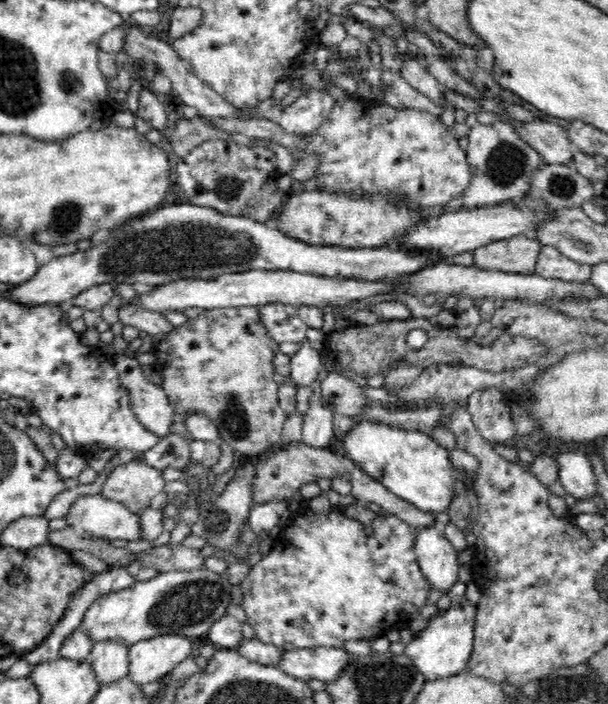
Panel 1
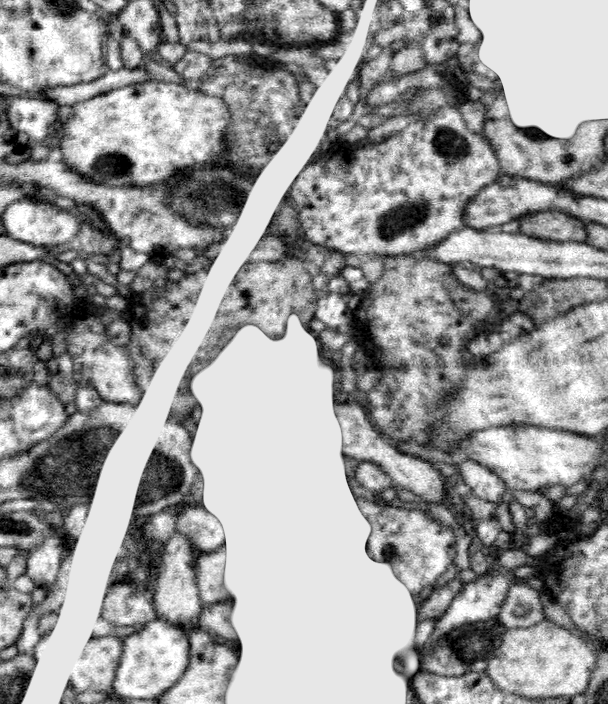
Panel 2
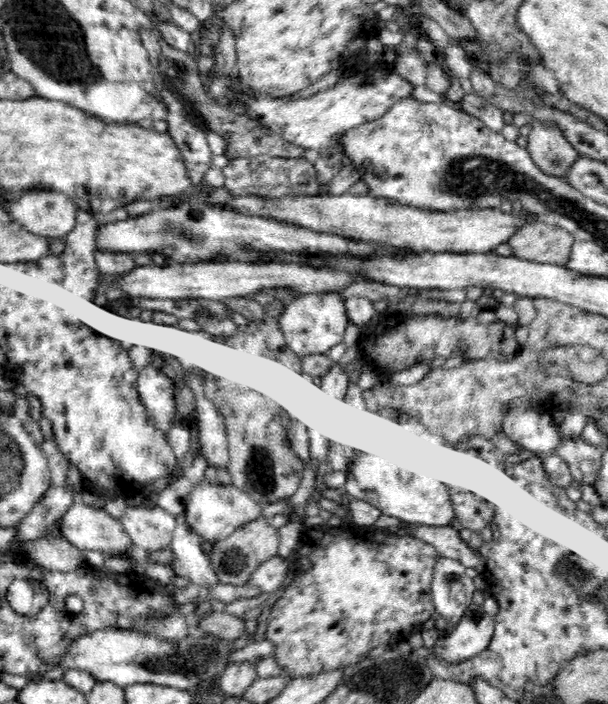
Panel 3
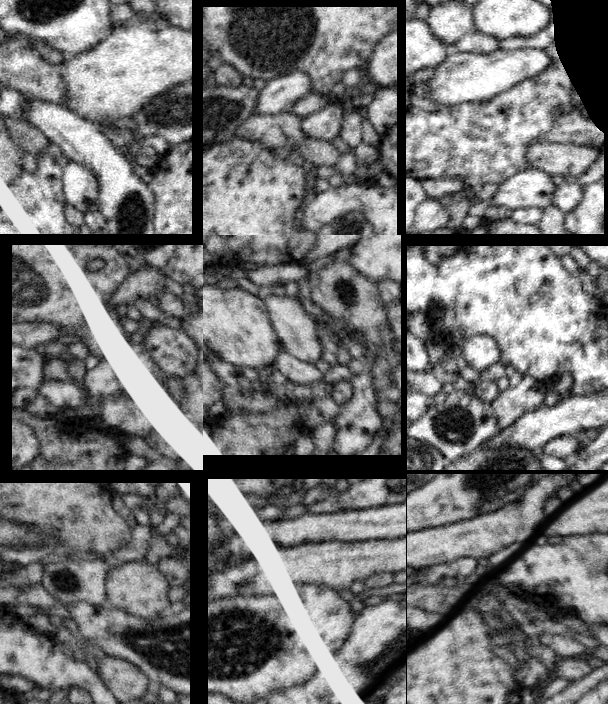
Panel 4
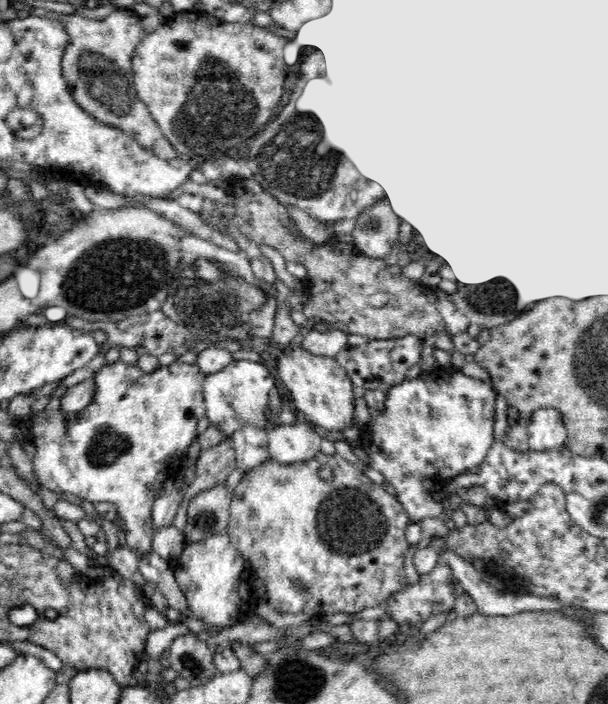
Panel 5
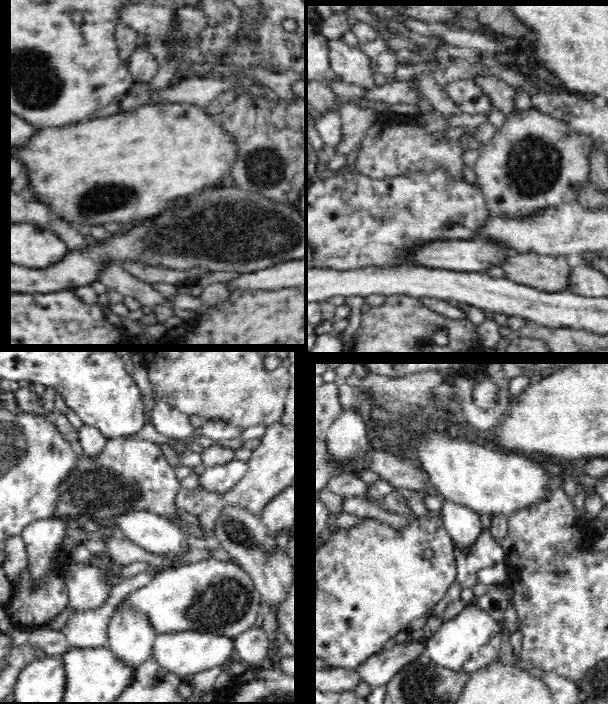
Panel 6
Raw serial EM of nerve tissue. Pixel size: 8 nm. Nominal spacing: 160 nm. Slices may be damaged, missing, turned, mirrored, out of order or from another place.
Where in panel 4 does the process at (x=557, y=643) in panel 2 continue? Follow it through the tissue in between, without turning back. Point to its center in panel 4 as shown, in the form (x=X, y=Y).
(x=146, y=57)

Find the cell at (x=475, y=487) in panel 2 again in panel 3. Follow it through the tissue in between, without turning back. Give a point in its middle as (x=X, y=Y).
(x=453, y=591)

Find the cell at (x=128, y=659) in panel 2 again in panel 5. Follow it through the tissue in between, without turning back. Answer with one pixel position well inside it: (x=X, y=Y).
(x=21, y=687)

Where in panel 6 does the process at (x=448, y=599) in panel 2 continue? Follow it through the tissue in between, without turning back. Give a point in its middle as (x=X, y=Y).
(x=380, y=668)

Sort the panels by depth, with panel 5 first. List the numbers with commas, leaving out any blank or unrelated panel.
5, 4, 3, 1, 6, 2

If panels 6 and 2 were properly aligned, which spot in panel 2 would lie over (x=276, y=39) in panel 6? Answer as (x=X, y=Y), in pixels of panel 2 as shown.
(x=240, y=18)

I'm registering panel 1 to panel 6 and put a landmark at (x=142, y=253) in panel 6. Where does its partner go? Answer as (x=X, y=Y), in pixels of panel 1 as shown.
(x=114, y=267)

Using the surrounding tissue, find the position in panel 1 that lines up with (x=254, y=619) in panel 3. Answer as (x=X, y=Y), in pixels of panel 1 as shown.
(x=233, y=572)

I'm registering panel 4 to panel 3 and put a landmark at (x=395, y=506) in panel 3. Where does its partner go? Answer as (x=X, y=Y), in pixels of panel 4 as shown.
(x=207, y=293)

